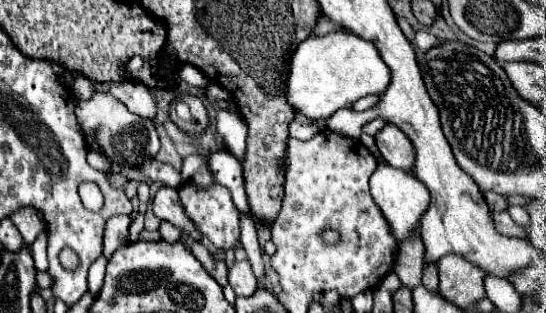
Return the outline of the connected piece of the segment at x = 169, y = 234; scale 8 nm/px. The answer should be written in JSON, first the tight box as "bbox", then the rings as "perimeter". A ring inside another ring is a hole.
{"bbox":[159,222,181,242],"perimeter":[[[161,222],[161,226],[159,226],[159,234],[161,234],[161,238],[167,240],[167,242],[175,242],[177,238],[181,238],[179,230],[175,230],[175,226],[171,226],[169,222]]]}

